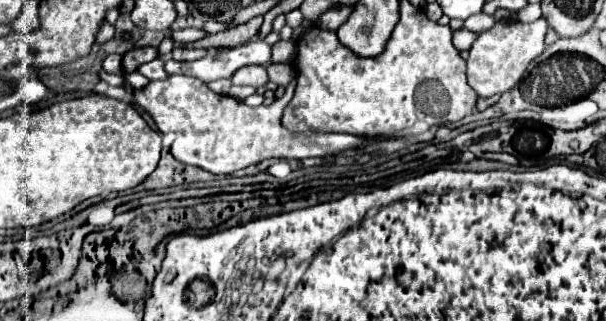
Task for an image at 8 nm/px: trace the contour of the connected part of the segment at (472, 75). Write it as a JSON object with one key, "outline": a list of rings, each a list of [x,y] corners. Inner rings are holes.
{"outline":[[[537,19],[533,23],[521,23],[521,21],[497,21],[489,31],[479,33],[475,43],[469,49],[467,59],[467,83],[475,89],[479,97],[491,97],[491,95],[503,95],[505,91],[511,91],[525,75],[529,63],[541,55],[545,49],[543,37],[547,31],[547,21]]]}

